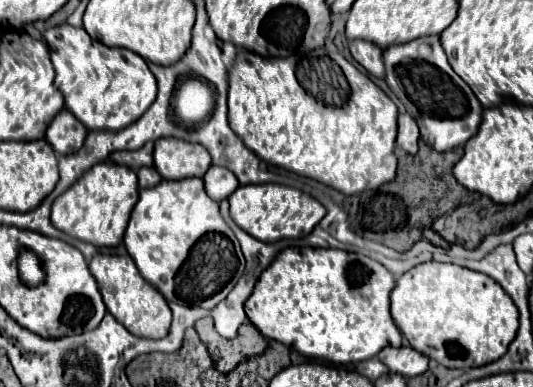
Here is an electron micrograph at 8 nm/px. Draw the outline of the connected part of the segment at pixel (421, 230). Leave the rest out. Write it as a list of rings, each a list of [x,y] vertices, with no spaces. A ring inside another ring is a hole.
[[[420,140],[418,156],[410,156],[402,152],[402,148],[396,148],[396,156],[398,156],[396,178],[376,190],[362,192],[360,208],[352,222],[352,230],[372,242],[380,242],[398,252],[410,250],[418,240],[428,240],[436,246],[448,248],[450,244],[432,230],[432,220],[450,212],[458,204],[468,204],[474,200],[474,192],[458,184],[456,178],[452,176],[452,168],[456,160],[462,156],[462,148],[440,154]]]

